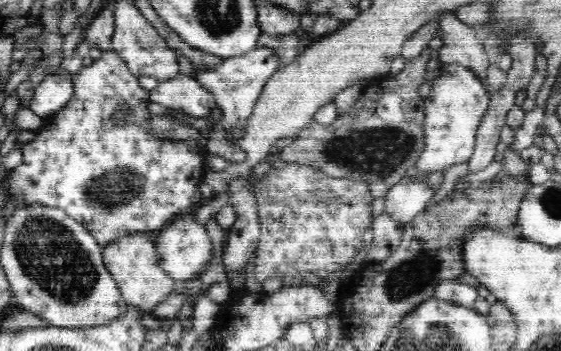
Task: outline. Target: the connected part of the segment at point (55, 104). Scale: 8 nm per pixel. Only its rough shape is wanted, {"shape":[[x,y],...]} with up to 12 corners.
{"shape":[[53,74],[35,89],[29,108],[45,118],[73,97],[74,83]]}

